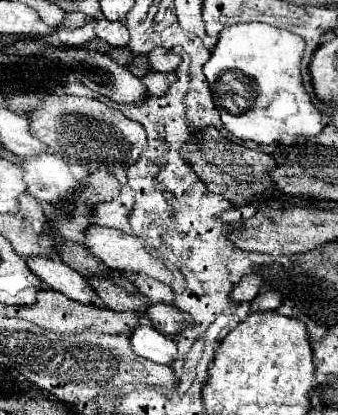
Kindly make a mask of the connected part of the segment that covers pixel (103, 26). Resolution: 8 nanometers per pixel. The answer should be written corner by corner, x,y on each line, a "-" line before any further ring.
98,19
96,21
96,35
100,39
104,39
106,43
110,43
112,47
126,47
130,41
128,29
124,27
124,23
118,21
108,21
108,19

